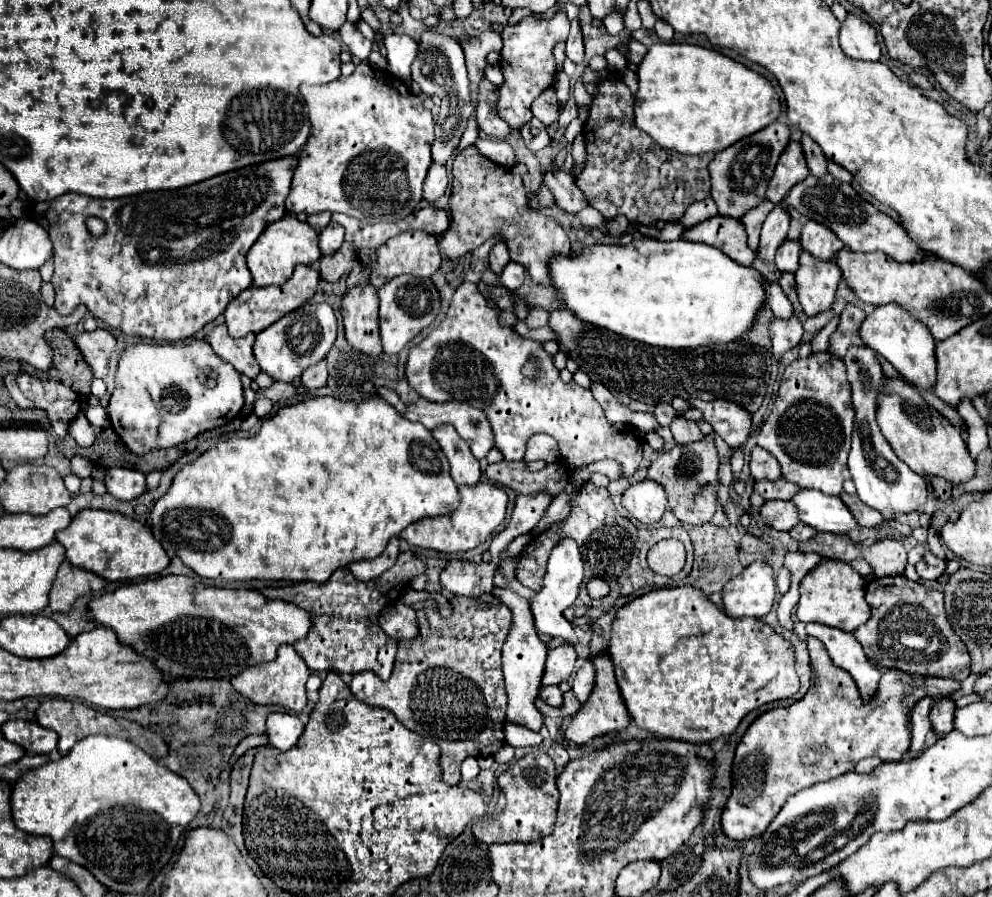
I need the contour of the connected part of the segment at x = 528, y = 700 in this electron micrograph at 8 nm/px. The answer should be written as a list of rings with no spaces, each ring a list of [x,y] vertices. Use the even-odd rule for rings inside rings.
[[[494,587],[492,593],[512,611],[512,629],[510,629],[510,633],[506,637],[504,647],[502,647],[502,671],[504,671],[506,693],[508,693],[506,719],[512,721],[512,723],[526,725],[526,727],[538,731],[542,727],[542,723],[544,723],[544,717],[536,711],[534,699],[536,699],[536,695],[540,691],[540,681],[542,681],[542,673],[544,673],[548,647],[538,637],[538,631],[536,631],[536,625],[534,625],[534,617],[532,617],[528,599],[520,597],[512,589],[502,589],[502,587]]]

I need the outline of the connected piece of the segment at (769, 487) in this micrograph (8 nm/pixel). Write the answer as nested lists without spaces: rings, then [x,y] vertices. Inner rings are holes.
[[[776,479],[776,481],[754,481],[754,491],[760,493],[764,499],[790,499],[792,493],[800,489],[798,485],[792,485],[790,481]]]

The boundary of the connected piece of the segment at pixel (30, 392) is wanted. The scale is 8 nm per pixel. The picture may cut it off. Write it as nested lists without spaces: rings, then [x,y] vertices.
[[[18,373],[18,387],[20,391],[34,403],[34,407],[40,407],[46,411],[52,431],[64,439],[68,435],[70,421],[80,413],[80,399],[76,399],[76,393],[60,385],[58,381],[40,381],[32,375],[20,375]]]

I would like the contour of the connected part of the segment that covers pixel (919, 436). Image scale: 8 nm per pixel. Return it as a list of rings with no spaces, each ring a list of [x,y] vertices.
[[[884,377],[882,393],[878,395],[876,421],[892,445],[894,453],[918,475],[938,475],[950,483],[962,483],[974,477],[974,459],[962,439],[958,427],[954,427],[944,415],[930,407],[924,397],[900,377]]]

